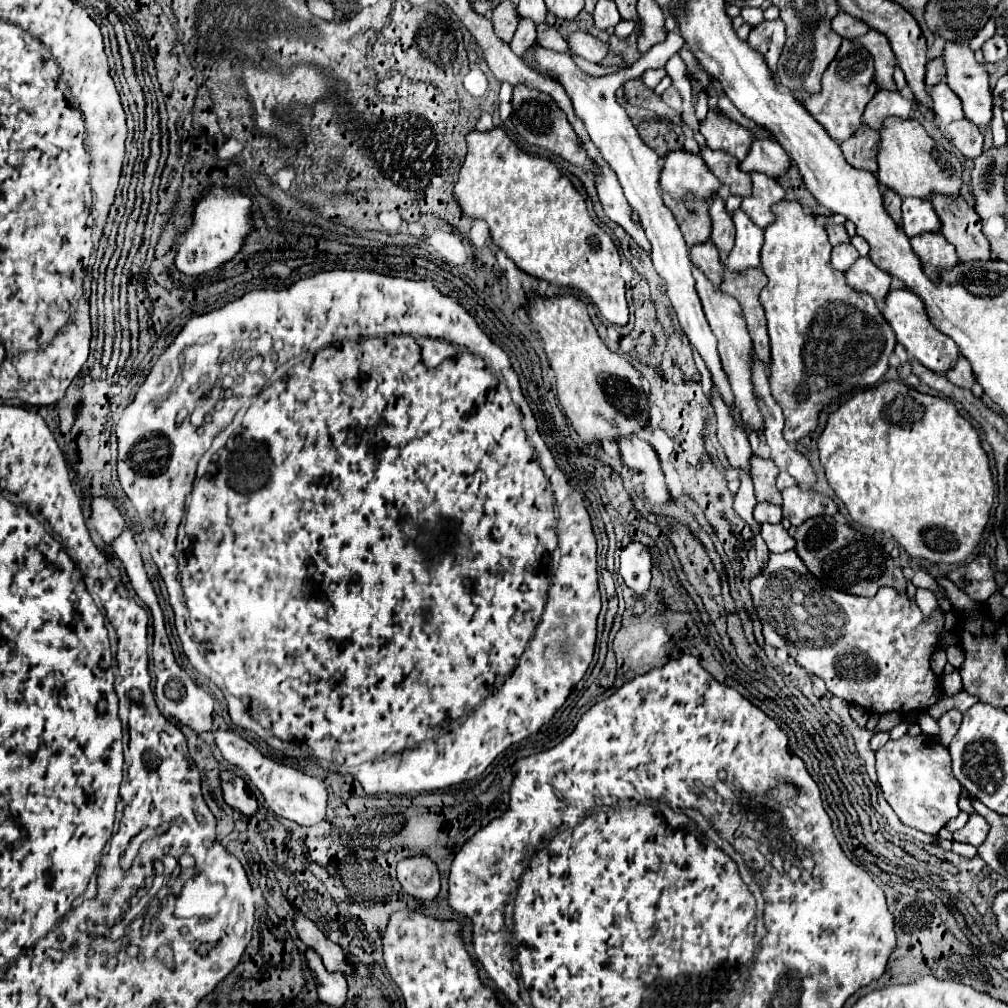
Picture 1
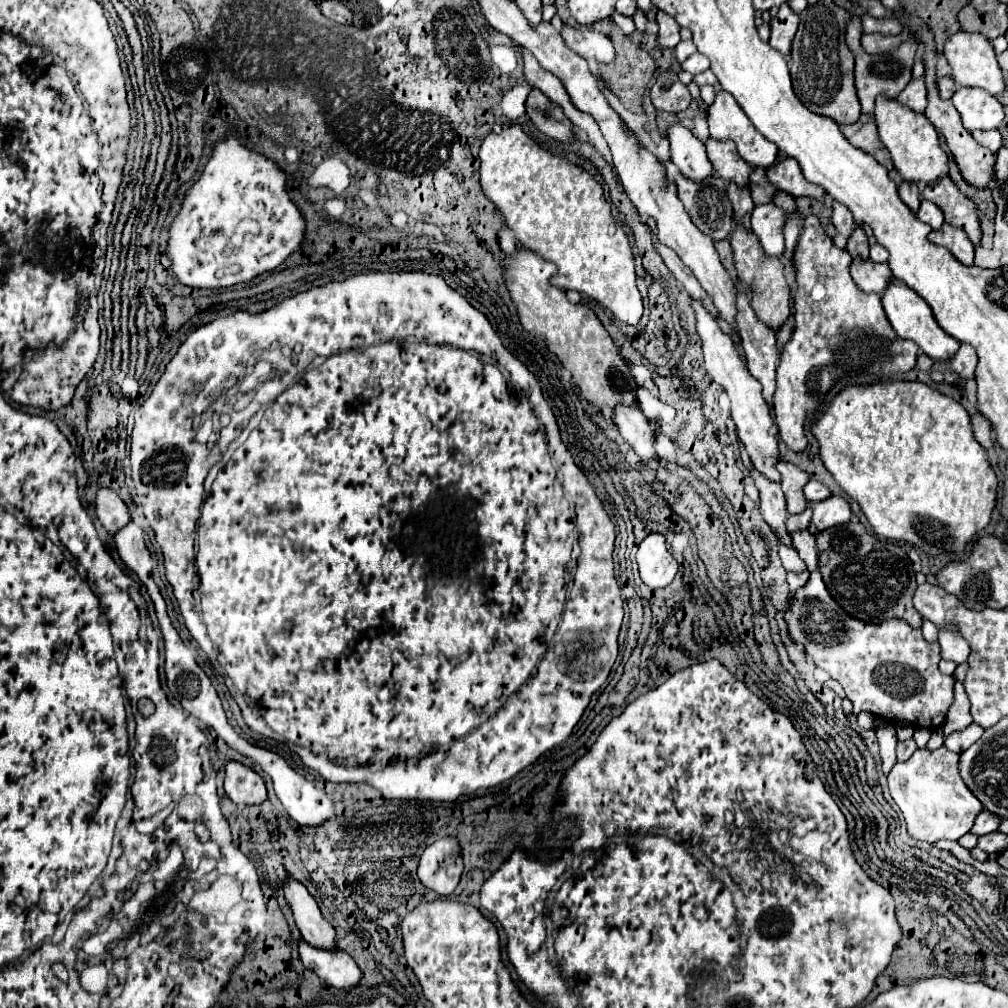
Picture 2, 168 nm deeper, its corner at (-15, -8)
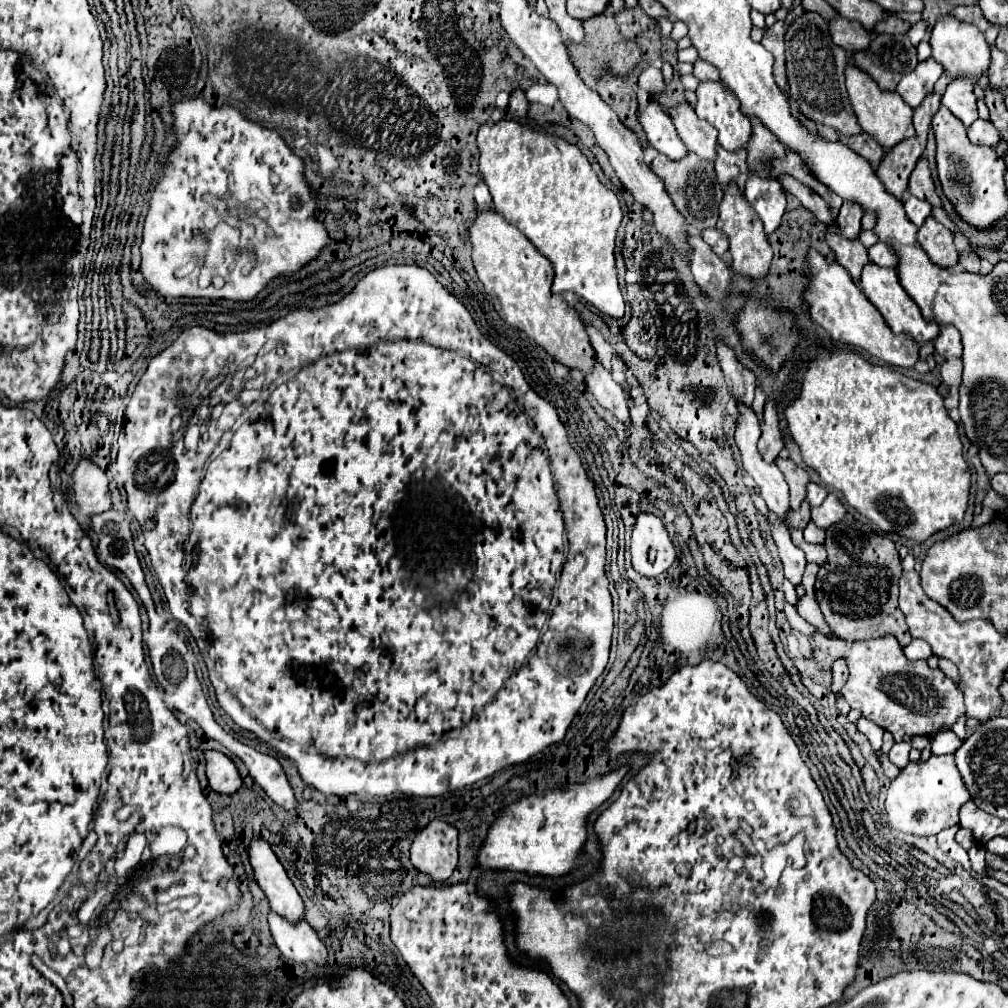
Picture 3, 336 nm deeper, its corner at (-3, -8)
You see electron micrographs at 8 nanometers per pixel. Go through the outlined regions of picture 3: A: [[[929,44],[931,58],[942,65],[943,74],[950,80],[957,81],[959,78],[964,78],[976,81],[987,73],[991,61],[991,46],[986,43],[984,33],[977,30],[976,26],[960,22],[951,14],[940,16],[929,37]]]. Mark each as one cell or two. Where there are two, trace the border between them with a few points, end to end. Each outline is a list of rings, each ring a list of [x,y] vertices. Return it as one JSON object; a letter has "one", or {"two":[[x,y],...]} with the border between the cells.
{"A":"one"}

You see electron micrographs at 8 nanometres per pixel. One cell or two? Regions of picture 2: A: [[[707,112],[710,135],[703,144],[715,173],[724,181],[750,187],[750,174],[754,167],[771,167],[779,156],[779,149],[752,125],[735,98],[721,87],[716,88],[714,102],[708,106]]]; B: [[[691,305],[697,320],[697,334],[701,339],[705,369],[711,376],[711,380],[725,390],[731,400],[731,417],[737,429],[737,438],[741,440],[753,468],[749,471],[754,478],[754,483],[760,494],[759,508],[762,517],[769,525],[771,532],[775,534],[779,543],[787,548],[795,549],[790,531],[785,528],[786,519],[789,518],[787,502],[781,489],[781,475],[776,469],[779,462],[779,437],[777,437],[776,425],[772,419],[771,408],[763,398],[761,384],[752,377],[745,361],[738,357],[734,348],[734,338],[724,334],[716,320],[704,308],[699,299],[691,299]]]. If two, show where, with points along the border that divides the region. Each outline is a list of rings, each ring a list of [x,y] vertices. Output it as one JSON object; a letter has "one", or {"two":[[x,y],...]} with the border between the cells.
{"A":{"two":[[709,136],[732,140],[736,146],[736,152],[755,166]]},"B":{"two":[[752,468],[757,469],[768,479],[779,484]]}}

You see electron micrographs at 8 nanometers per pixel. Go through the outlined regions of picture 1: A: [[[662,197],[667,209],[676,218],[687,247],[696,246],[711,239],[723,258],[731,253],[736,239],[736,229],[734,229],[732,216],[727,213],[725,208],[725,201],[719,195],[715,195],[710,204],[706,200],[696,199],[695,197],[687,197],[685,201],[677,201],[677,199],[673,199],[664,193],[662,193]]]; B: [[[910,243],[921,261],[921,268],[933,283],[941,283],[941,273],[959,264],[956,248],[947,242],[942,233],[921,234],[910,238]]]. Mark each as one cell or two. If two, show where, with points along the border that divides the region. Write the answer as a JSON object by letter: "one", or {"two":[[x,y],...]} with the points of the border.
{"A":{"two":[[709,204],[707,206],[707,213],[711,223],[710,238]]},"B":"one"}

